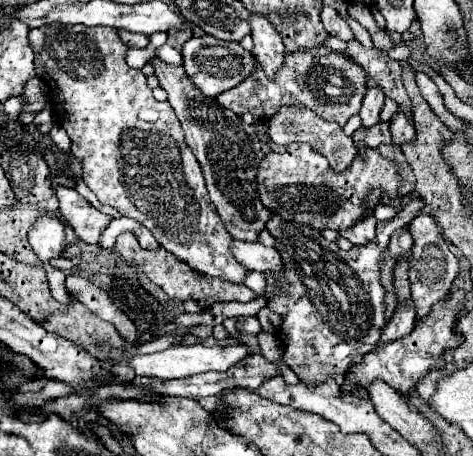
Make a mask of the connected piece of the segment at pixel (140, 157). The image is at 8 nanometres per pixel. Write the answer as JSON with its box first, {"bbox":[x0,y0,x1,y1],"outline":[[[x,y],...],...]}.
{"bbox":[29,24,249,284],"outline":[[[45,24],[29,30],[29,42],[35,52],[35,72],[51,92],[53,118],[67,130],[71,154],[81,158],[83,180],[95,192],[97,200],[115,208],[121,216],[143,224],[165,250],[191,268],[213,278],[217,276],[233,284],[243,284],[249,270],[231,256],[233,236],[225,232],[217,208],[213,208],[213,202],[209,200],[201,166],[185,144],[183,128],[173,108],[167,102],[157,102],[153,98],[143,70],[131,68],[125,62],[129,46],[123,44],[117,30],[83,24]]]}

